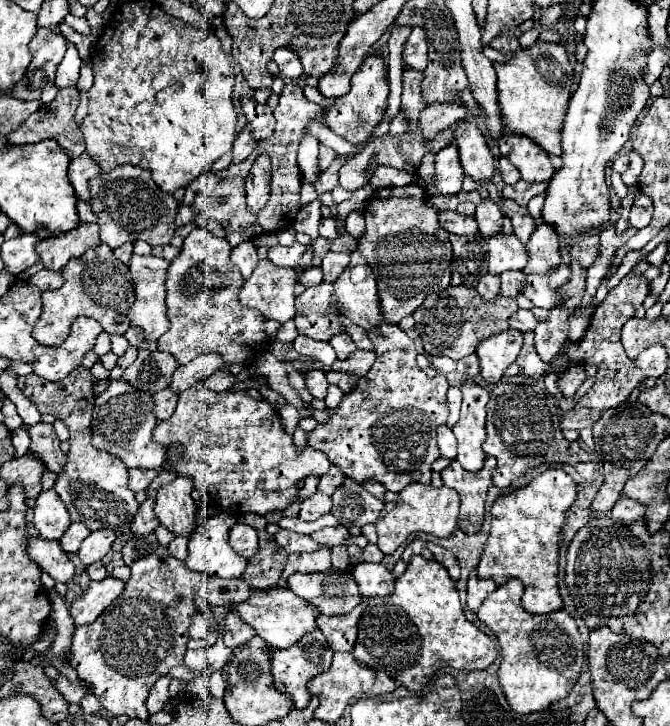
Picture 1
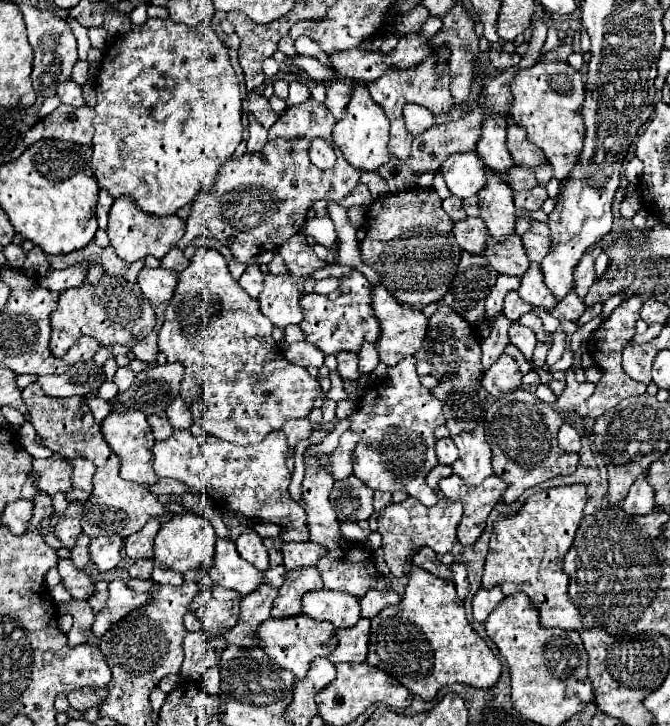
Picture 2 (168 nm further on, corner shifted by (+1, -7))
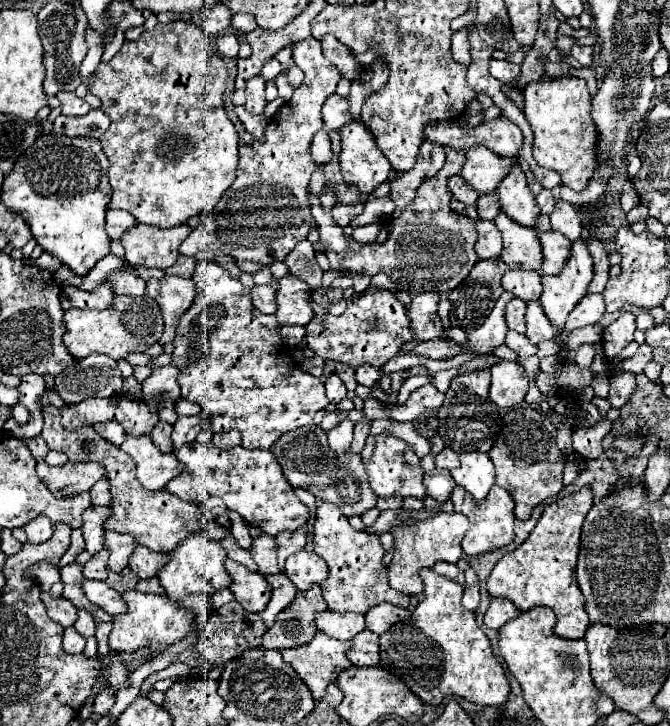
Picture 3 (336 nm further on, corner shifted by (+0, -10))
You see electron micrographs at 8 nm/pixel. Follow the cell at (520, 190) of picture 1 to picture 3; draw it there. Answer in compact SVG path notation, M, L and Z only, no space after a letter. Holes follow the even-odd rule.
M541 190L537 194L537 204L541 208L541 214L551 214L553 212L553 206L555 206L555 198L553 198L551 190Z

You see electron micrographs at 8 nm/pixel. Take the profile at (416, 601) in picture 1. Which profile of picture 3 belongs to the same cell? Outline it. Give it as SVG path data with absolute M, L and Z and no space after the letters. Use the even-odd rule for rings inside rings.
M427 568L419 572L419 576L425 584L425 598L419 602L409 620L391 626L391 630L381 636L381 668L403 680L425 704L441 706L449 696L459 696L479 706L505 704L509 696L509 680L505 678L505 672L491 650L487 634L477 626L475 612L467 612L461 606L463 586Z

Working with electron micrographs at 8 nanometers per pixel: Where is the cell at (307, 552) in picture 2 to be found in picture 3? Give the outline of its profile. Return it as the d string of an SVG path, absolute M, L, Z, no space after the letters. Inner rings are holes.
M297 552L291 554L285 562L285 574L297 590L307 590L311 584L321 584L327 578L327 564L319 560L315 552Z

